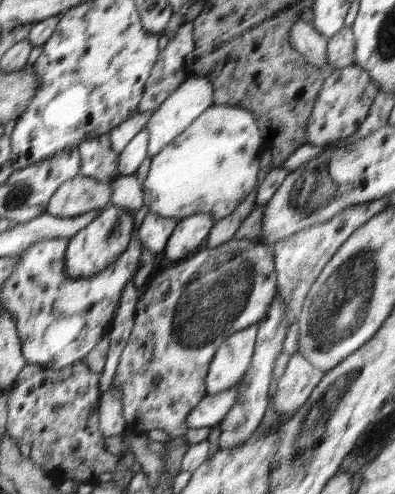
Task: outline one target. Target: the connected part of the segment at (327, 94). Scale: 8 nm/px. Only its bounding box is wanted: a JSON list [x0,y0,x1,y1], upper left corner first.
[305,63,378,147]

